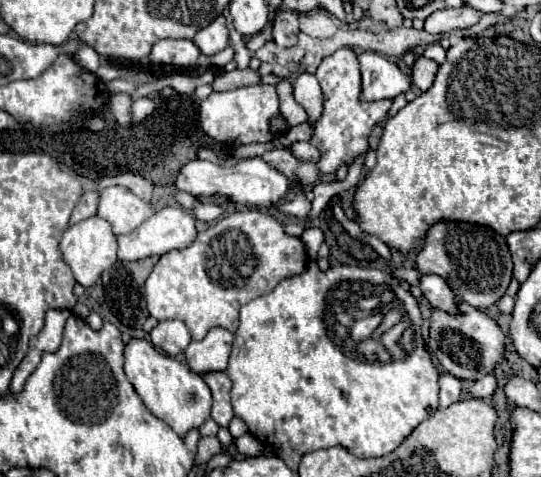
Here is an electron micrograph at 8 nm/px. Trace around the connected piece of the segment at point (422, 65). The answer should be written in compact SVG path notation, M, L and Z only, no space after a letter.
M420 55L412 67L412 83L420 89L420 91L428 91L434 83L438 71L438 63L434 59L428 59L424 55Z

